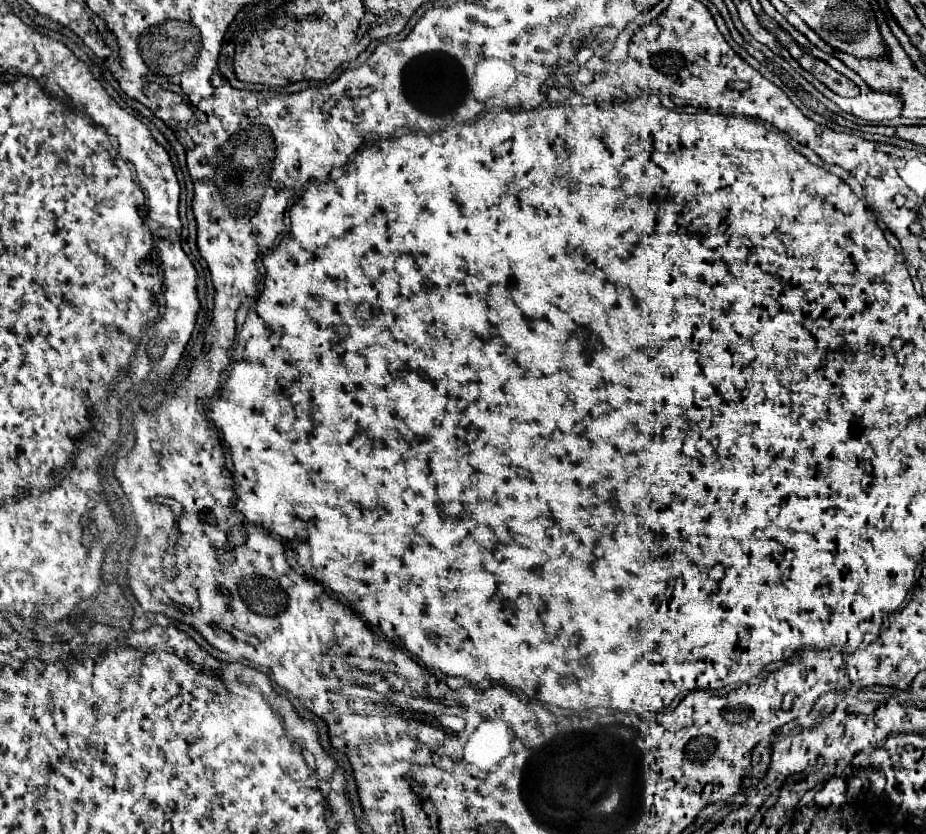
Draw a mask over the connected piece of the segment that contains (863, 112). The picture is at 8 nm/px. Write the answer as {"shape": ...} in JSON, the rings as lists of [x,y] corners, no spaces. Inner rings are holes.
{"shape":[[[802,74],[802,76],[806,80],[812,80],[812,84],[826,98],[836,102],[848,114],[854,114],[854,116],[870,120],[870,122],[882,122],[882,120],[892,120],[892,118],[900,116],[900,102],[890,94],[882,94],[882,92],[874,92],[874,90],[862,90],[862,94],[858,98],[842,98],[830,90],[826,90],[826,86],[822,82],[814,80],[812,74]]]}

